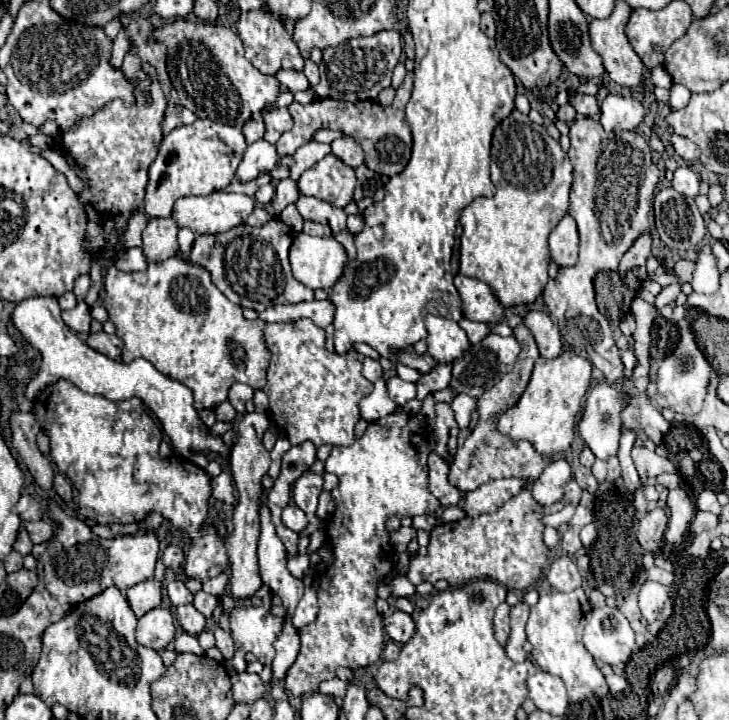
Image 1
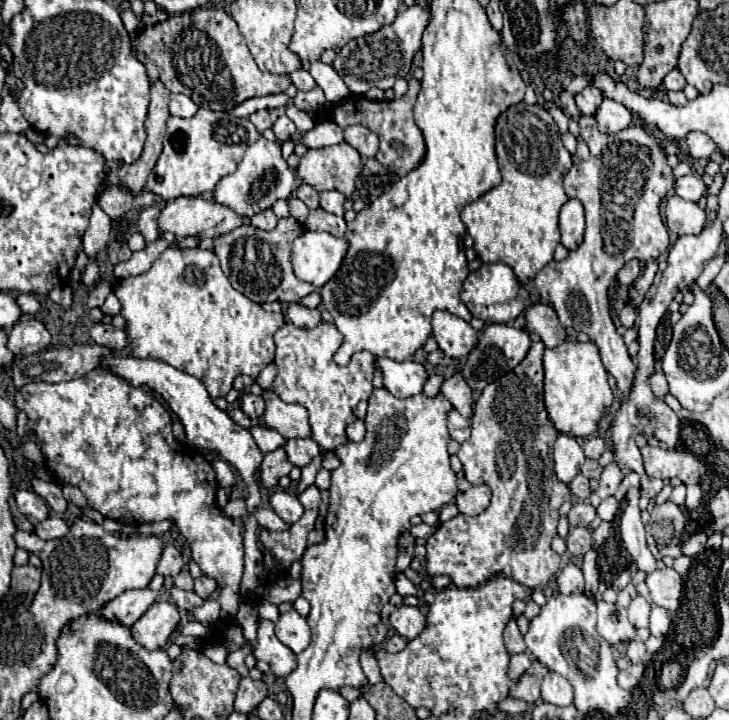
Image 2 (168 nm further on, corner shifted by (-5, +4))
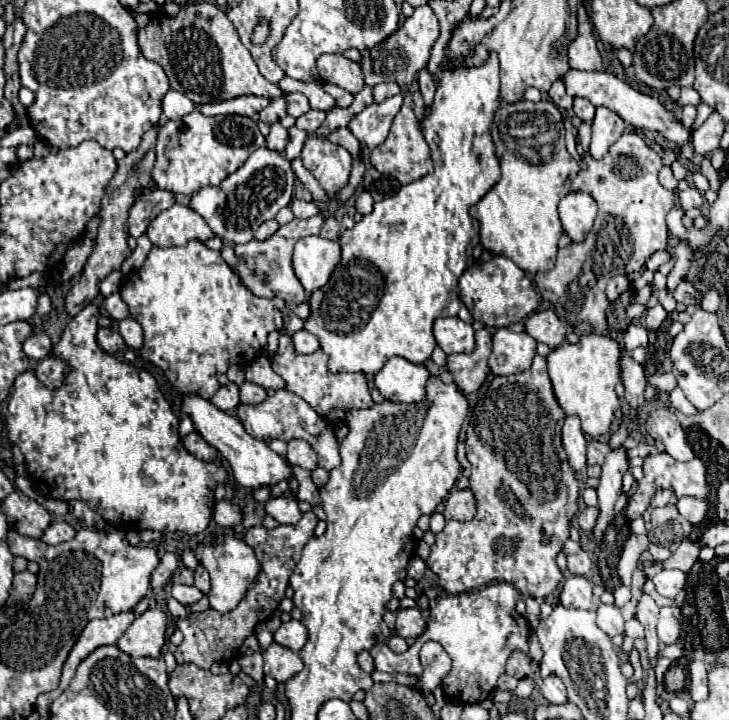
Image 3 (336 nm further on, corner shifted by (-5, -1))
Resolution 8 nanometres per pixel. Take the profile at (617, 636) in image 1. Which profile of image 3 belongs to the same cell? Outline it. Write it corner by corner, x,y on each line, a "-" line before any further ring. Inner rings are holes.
600,605
598,607
598,627
608,633
610,637
624,633
624,617
620,609
614,605

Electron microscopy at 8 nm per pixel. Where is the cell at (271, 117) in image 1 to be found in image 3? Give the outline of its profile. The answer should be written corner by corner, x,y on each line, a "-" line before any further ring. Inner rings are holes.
272,123
270,125
270,133
266,137
266,147
272,149
272,151
282,153
286,143
288,143
288,131
280,123

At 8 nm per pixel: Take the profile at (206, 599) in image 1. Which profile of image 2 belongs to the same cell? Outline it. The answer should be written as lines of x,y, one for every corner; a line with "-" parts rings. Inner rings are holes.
200,576
198,580
194,580
194,592
200,596
200,598
208,598
214,590
216,590
216,580
212,580
212,578
208,578
208,576

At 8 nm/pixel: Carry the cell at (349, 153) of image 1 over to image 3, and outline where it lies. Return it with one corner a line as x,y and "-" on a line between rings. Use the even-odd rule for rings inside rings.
402,95
388,97
382,103
372,103
364,111
360,111
350,121
348,127
366,149
374,149
386,139
392,119
400,111
400,107
402,107

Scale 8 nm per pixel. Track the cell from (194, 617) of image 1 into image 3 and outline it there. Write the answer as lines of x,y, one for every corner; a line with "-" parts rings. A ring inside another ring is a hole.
176,583
172,587
172,597
178,599
182,605
190,605
190,603
196,603
198,599
202,599
202,591
198,591
194,585
182,585
182,583

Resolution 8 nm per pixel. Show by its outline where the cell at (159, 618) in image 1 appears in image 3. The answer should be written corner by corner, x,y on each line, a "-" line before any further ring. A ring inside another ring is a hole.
146,609
132,621
116,647
130,657
160,657
166,635
166,619
168,617
162,609

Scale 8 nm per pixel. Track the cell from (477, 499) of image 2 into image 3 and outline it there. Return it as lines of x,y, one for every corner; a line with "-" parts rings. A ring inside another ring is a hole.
470,489
452,491
444,503
444,517
446,521
470,521
476,515
476,503

